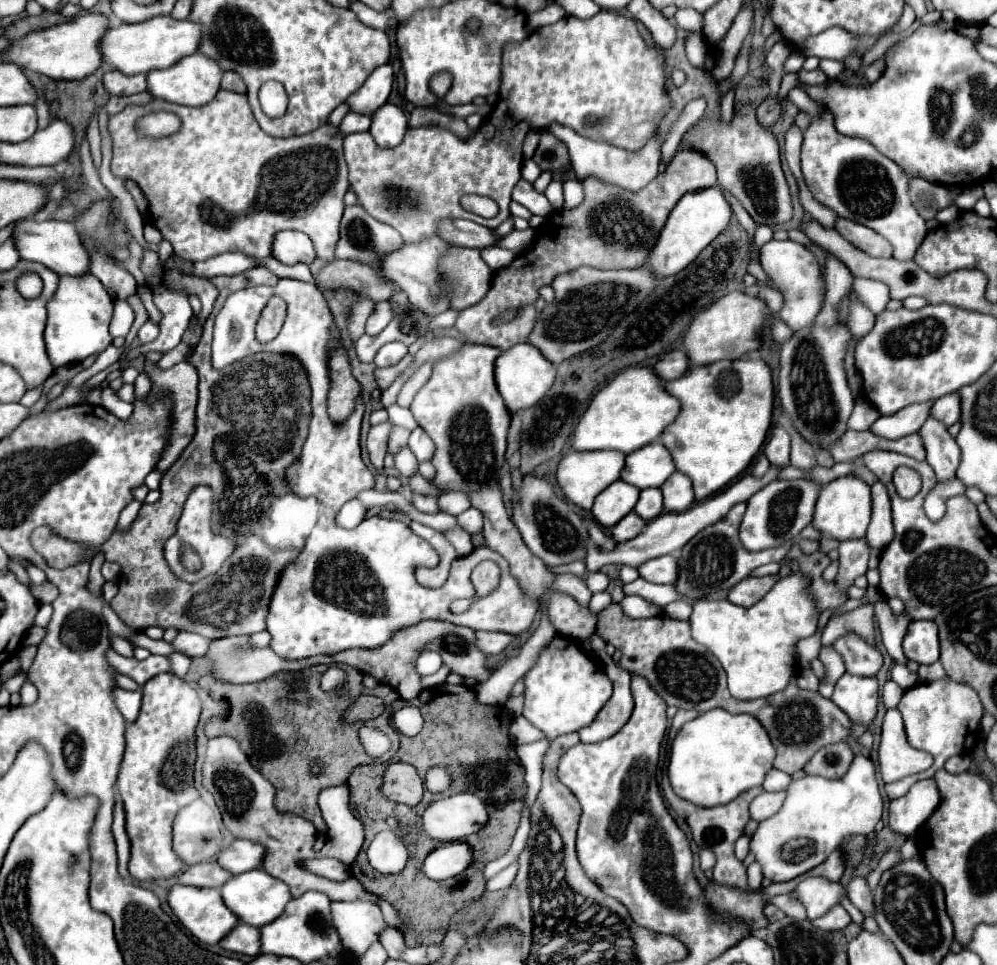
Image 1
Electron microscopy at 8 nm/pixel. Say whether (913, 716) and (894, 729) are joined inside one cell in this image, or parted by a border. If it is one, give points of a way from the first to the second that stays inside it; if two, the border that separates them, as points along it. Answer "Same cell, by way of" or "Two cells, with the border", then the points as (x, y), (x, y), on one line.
Two cells, with the border (886, 784), (895, 783), (910, 775), (926, 771), (926, 769), (933, 765), (933, 757), (927, 751), (919, 750), (910, 745), (902, 714), (897, 708)

